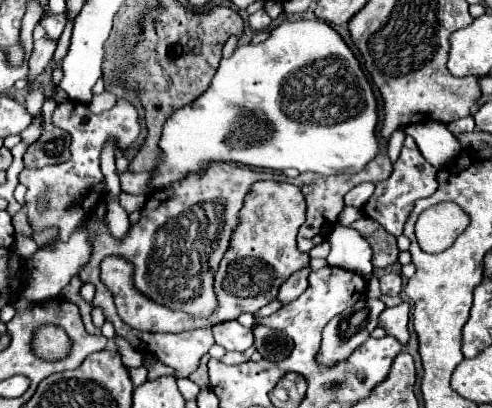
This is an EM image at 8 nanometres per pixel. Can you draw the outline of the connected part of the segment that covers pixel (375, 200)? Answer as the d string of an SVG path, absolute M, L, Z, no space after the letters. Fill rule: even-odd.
M408 136L406 142L404 142L404 146L402 146L400 158L394 162L392 174L390 174L384 182L378 182L378 184L376 184L376 192L374 192L374 194L368 198L368 202L362 206L362 212L364 212L366 216L370 216L372 220L376 220L388 234L392 234L392 236L398 238L398 236L402 234L402 228L404 228L404 224L406 224L406 220L408 220L412 208L414 208L414 202L416 202L418 198L432 196L432 194L436 192L436 188L438 188L438 182L436 182L434 166L430 166L430 164L422 158L422 154L420 154L416 142Z

